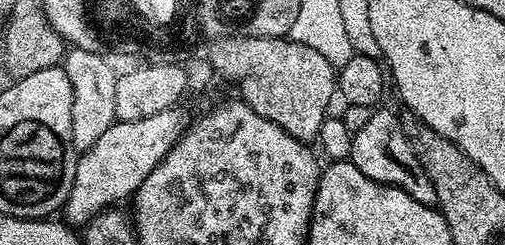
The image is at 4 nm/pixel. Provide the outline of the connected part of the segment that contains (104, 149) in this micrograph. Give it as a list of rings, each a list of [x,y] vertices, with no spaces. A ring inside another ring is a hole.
[[[174,106],[159,110],[159,114],[151,114],[151,118],[117,120],[99,137],[95,146],[80,153],[75,166],[75,178],[71,182],[71,194],[63,209],[64,223],[70,226],[90,224],[106,208],[120,205],[136,194],[147,174],[151,174],[151,170],[155,170],[155,166],[165,160],[166,154],[177,145],[177,139],[187,130],[183,109]]]

